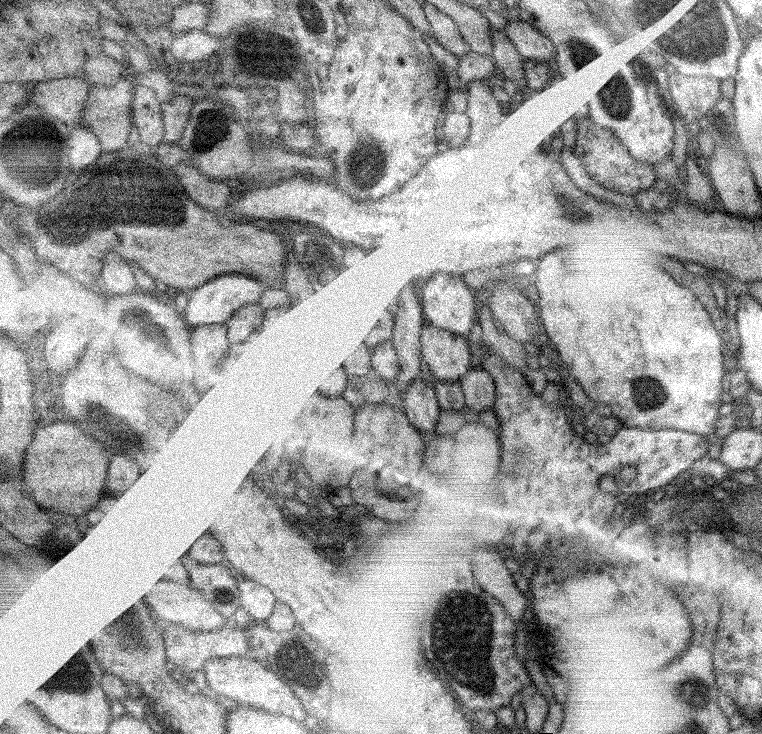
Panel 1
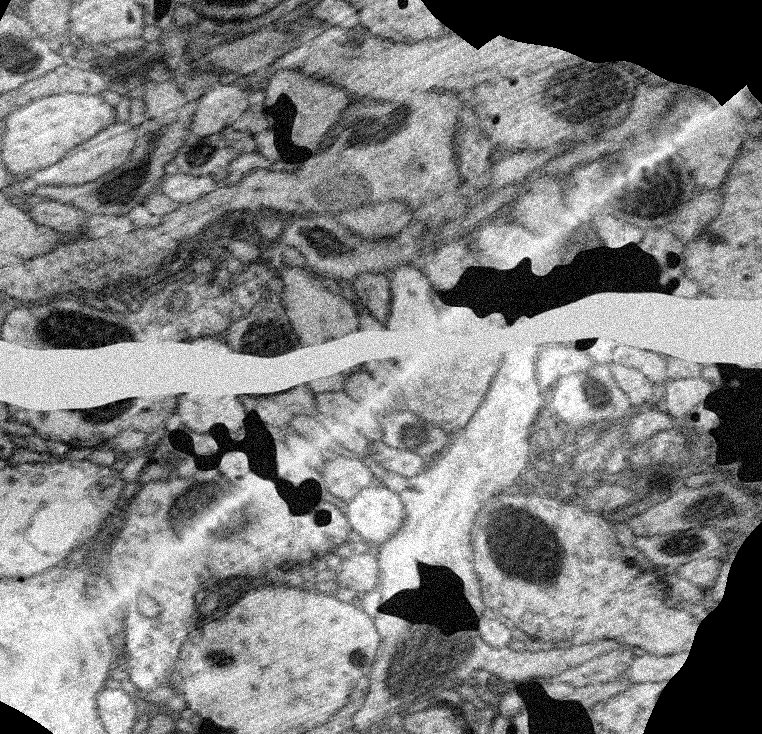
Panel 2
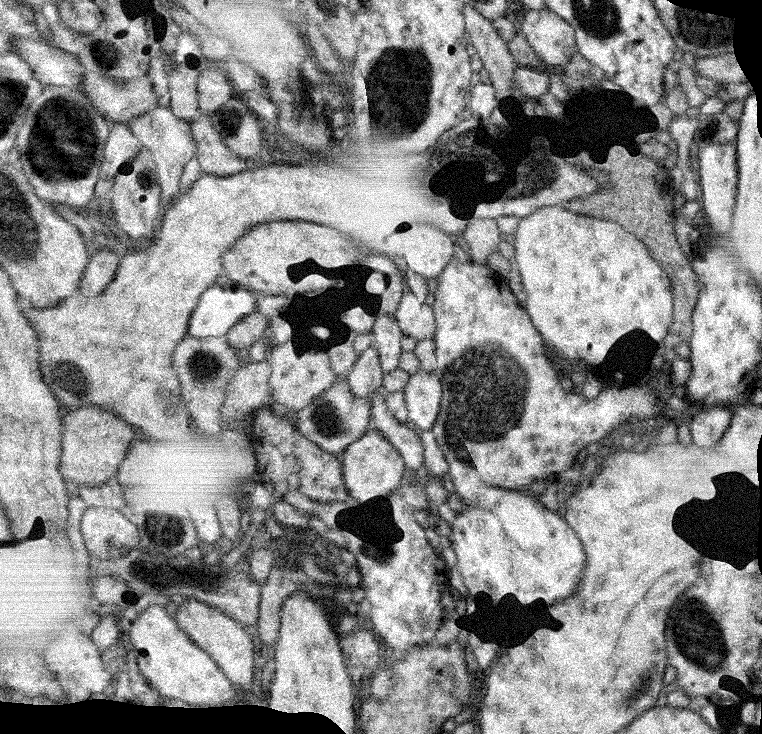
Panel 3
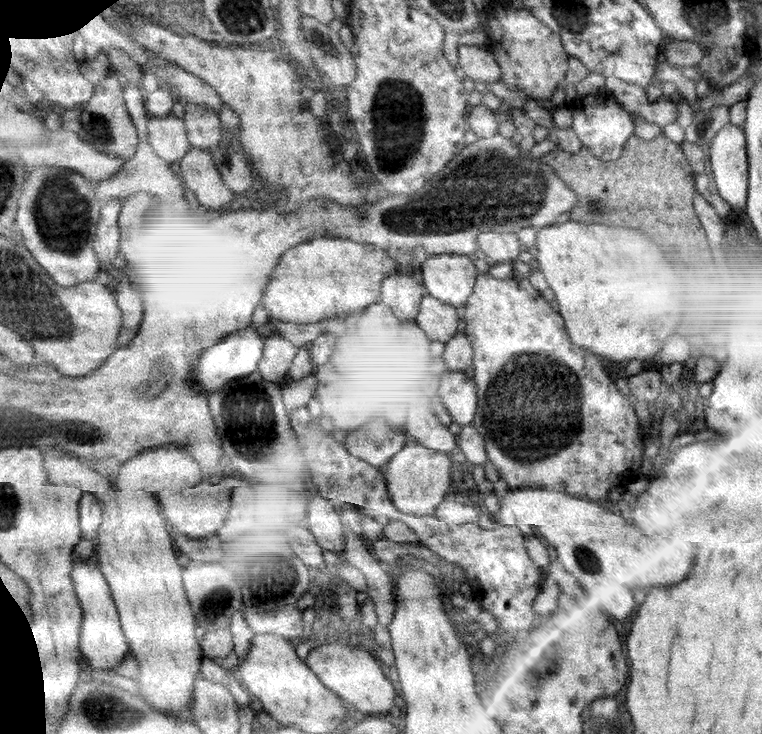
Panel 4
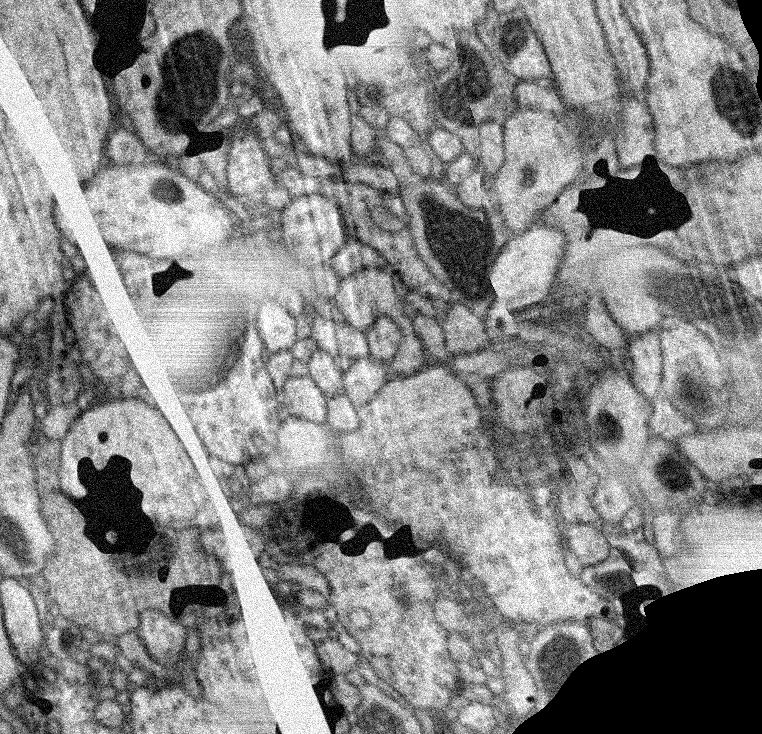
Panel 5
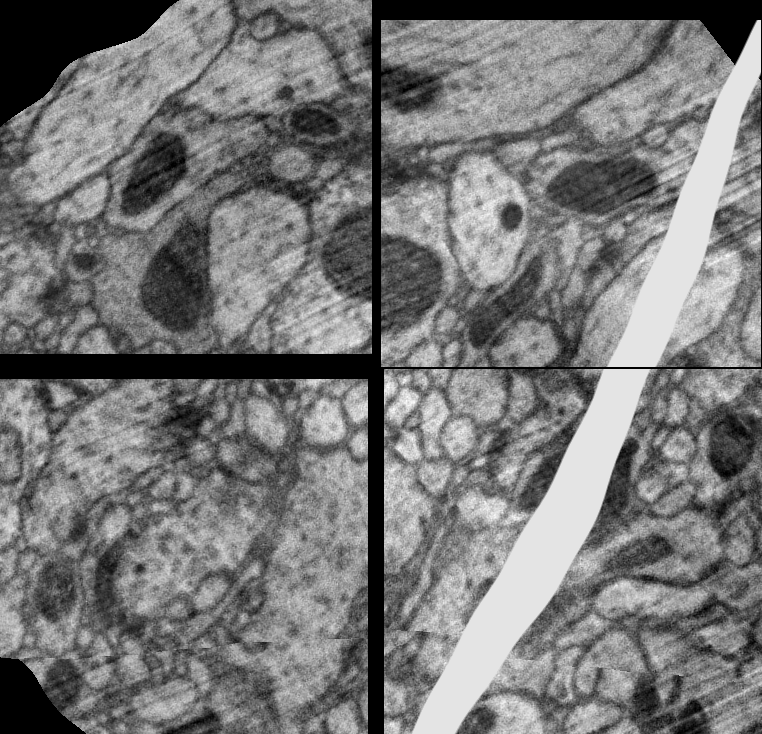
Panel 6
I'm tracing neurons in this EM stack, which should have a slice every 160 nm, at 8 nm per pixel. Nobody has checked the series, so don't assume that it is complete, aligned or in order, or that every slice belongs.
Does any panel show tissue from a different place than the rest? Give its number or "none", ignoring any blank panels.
none

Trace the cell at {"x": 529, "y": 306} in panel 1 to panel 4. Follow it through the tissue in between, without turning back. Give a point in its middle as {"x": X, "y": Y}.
{"x": 501, "y": 247}

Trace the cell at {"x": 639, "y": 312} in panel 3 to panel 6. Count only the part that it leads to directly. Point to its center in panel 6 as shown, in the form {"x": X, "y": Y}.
{"x": 257, "y": 238}

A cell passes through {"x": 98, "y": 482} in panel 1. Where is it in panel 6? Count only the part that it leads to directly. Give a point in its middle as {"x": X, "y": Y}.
{"x": 449, "y": 625}

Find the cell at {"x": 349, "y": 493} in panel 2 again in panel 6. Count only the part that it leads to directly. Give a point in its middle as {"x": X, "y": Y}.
{"x": 359, "y": 401}

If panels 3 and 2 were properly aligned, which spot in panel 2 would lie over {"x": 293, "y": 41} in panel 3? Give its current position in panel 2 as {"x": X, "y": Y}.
{"x": 647, "y": 479}

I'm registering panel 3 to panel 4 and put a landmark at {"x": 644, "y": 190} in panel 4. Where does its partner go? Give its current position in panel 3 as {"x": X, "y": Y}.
{"x": 630, "y": 199}

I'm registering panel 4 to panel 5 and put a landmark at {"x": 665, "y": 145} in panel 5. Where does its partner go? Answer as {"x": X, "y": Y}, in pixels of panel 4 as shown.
{"x": 40, "y": 471}

